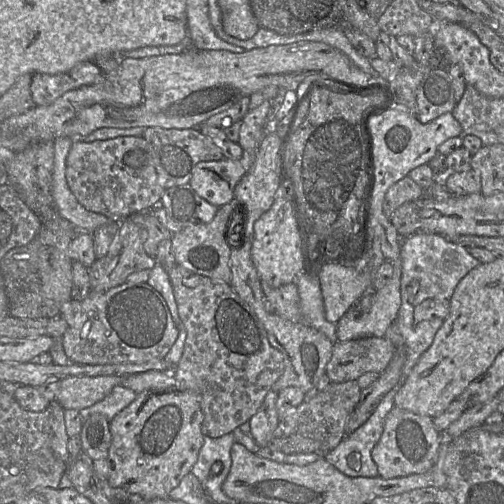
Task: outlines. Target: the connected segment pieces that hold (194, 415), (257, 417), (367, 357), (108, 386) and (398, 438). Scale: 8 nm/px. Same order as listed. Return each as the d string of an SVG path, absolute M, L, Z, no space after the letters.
M173 388L145 390L110 421L112 436L108 451L108 483L113 488L122 488L145 499L169 498L170 492L179 485L183 477L191 472L203 445L201 425L204 419L198 396Z
M270 390L259 410L249 420L250 435L258 447L266 447L270 444L273 433L278 426L277 397L278 393Z
M385 337L336 341L325 371L333 383L357 380L367 372L383 372L394 351L394 345Z
M71 376L61 379L56 401L65 409L81 411L103 400L115 386L121 385L121 376Z
M394 406L387 414L382 435L371 451L378 476L391 479L427 472L436 463L444 439L444 435L435 428L433 418Z

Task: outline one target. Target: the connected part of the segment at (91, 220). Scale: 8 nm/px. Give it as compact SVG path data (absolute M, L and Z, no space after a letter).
M59 137L54 140L54 168L51 195L59 215L72 223L78 231L93 233L98 227L111 220L100 213L87 210L76 199L66 180L66 160L73 139Z

